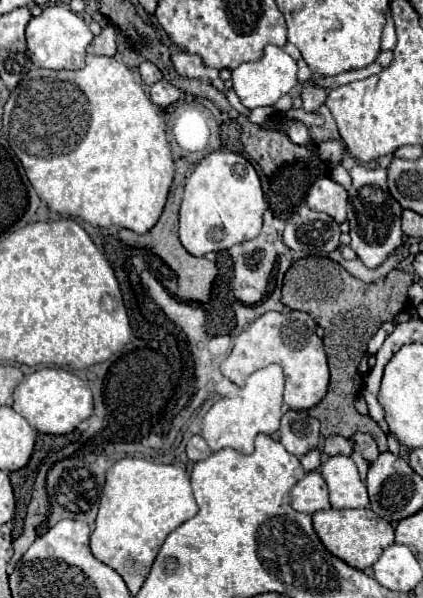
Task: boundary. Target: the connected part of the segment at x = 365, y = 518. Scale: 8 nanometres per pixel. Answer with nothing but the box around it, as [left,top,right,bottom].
[313,509,393,569]

